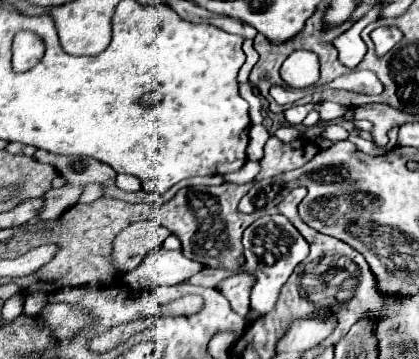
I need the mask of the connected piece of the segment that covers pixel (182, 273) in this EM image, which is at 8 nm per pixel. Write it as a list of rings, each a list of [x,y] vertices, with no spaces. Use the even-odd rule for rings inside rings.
[[[159,247],[147,255],[139,269],[125,275],[125,281],[133,289],[153,289],[161,285],[185,283],[203,269],[197,261],[183,257],[181,251],[169,251]]]

